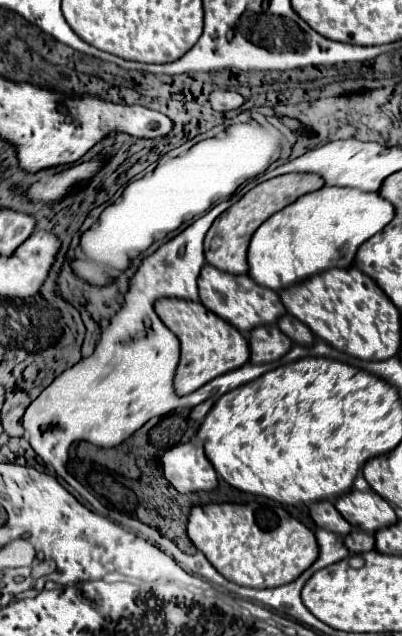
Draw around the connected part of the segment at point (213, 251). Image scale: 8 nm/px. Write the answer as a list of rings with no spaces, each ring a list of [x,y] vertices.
[[[283,174],[277,178],[271,178],[267,182],[257,184],[253,190],[249,190],[239,202],[235,202],[229,210],[225,210],[209,228],[205,236],[205,258],[209,264],[221,268],[223,272],[231,274],[249,274],[247,264],[247,248],[255,234],[255,230],[271,218],[275,212],[283,210],[287,204],[293,204],[299,196],[307,192],[315,192],[323,188],[323,180],[317,174]]]

